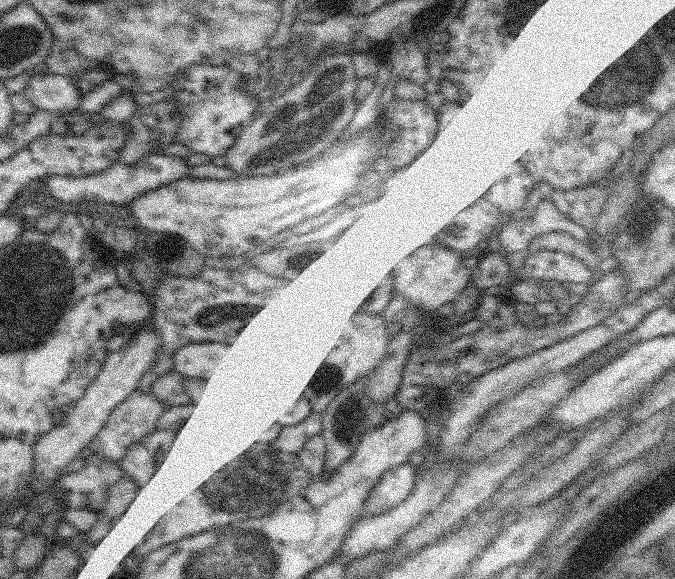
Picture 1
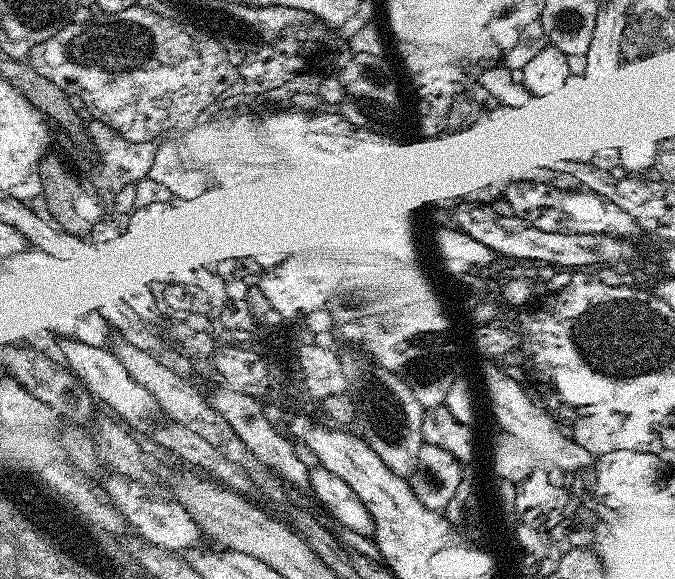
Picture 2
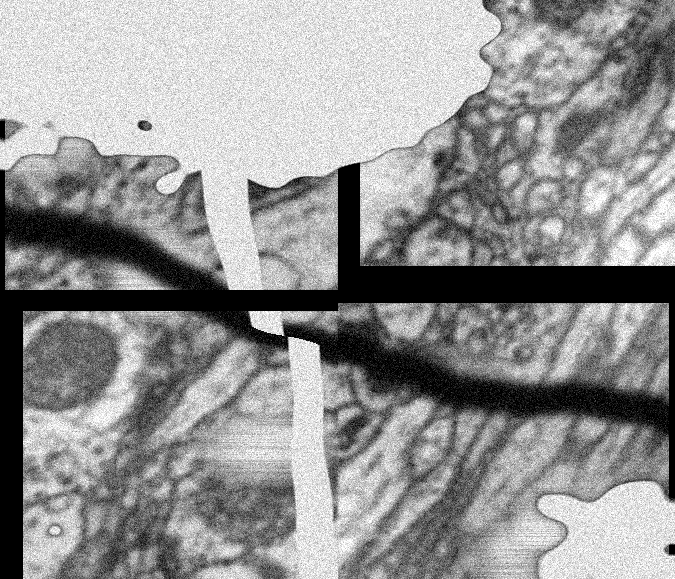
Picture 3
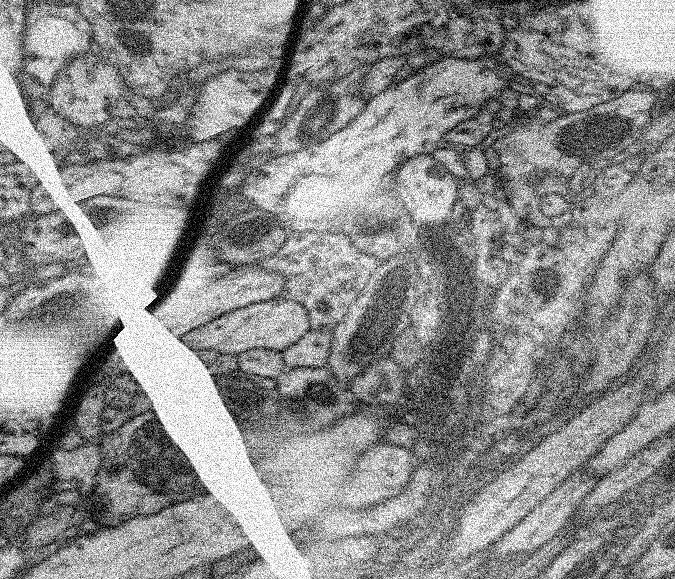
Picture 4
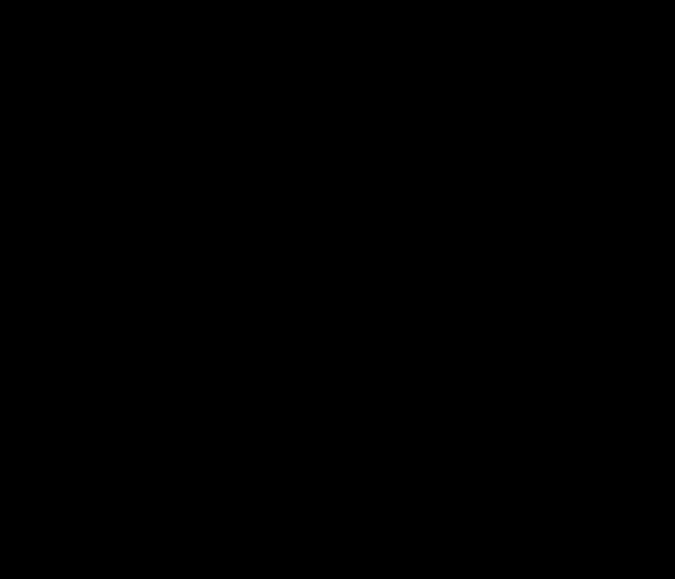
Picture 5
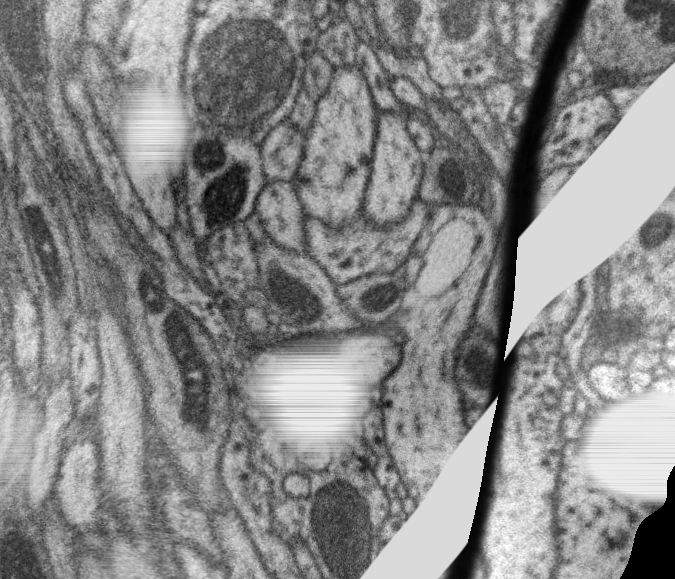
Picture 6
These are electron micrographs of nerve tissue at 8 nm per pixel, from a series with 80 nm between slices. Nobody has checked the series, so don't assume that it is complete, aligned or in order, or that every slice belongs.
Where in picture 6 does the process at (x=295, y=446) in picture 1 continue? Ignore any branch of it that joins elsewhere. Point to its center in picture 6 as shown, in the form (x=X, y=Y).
(x=280, y=217)

